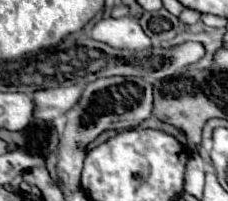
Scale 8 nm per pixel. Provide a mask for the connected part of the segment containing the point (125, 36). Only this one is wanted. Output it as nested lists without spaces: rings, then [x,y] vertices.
[[[131,16],[119,20],[115,18],[99,20],[93,28],[93,38],[113,48],[127,48],[127,50],[147,50],[151,46],[149,36]]]

